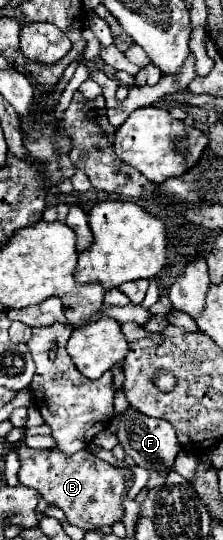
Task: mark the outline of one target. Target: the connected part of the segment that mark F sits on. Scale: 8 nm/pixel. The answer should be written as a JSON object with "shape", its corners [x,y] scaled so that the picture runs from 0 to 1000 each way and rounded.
{"shape":[[[574,756],[574,763],[547,767],[538,774],[511,774],[502,785],[529,785],[529,815],[538,815],[547,830],[565,833],[565,841],[583,841],[628,867],[673,874],[664,900],[726,900],[744,893],[753,874],[771,874],[780,852],[807,837],[789,800],[762,789],[762,781],[717,778],[717,774],[664,774],[628,763],[610,763],[601,756]]]}

